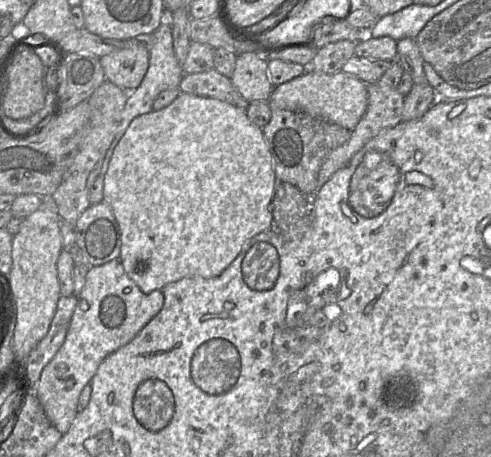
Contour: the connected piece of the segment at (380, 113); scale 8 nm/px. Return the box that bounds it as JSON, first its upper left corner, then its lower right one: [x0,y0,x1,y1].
[317,84,404,187]

